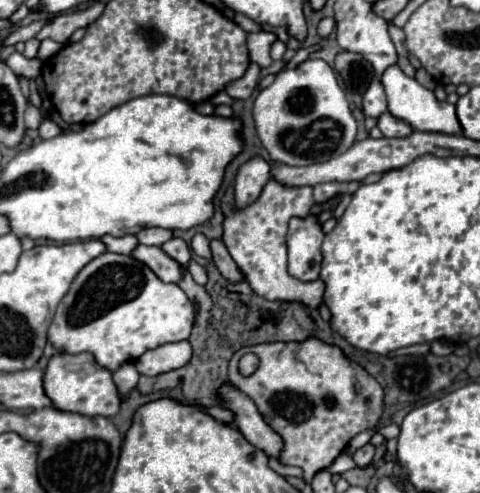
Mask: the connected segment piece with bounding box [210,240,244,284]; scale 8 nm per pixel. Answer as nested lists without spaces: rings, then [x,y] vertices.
[[[212,240],[210,242],[212,246],[212,260],[216,264],[216,268],[220,270],[220,274],[230,282],[230,284],[240,284],[244,278],[242,278],[242,272],[240,268],[236,266],[236,262],[232,260],[230,252],[226,250],[226,246],[220,242],[220,240]]]

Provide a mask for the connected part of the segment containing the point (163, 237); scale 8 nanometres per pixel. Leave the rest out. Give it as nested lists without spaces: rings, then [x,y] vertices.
[[[148,228],[148,230],[140,230],[140,234],[136,234],[140,244],[146,246],[162,246],[166,240],[172,238],[172,230],[166,228]]]

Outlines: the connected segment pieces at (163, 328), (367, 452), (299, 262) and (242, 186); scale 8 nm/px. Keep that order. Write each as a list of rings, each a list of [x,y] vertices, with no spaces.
[[[104,252],[74,278],[68,294],[58,304],[48,340],[56,350],[90,352],[100,366],[114,372],[122,362],[132,362],[150,348],[186,340],[192,322],[194,308],[178,284],[160,282],[146,264],[138,264],[132,256]]]
[[[368,442],[366,446],[362,446],[360,450],[356,450],[356,454],[352,456],[354,458],[354,462],[362,468],[362,466],[368,466],[370,462],[372,462],[372,458],[374,458],[374,452],[376,452],[376,448]]]
[[[308,214],[304,218],[292,218],[288,224],[288,272],[302,280],[302,282],[312,282],[320,276],[320,264],[322,264],[322,246],[324,240],[324,232],[322,232],[322,224],[318,222],[316,214]]]
[[[262,158],[248,160],[236,174],[234,180],[234,204],[236,208],[246,208],[260,196],[262,188],[270,180],[270,164]]]

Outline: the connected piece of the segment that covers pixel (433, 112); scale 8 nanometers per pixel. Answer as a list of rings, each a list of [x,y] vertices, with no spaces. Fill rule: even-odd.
[[[392,64],[384,70],[380,76],[382,86],[388,96],[388,112],[398,118],[408,122],[414,130],[426,130],[426,132],[444,132],[444,134],[462,134],[462,124],[456,116],[456,106],[450,102],[438,102],[434,92],[426,90],[420,86],[416,80],[408,78],[398,64]]]

